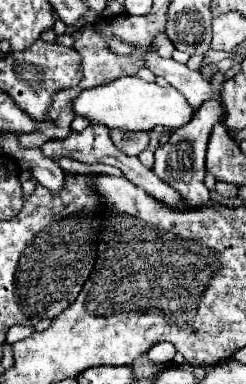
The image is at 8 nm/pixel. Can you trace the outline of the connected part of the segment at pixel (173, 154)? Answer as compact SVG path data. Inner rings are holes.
M216 74L210 80L212 96L194 114L194 120L190 120L190 124L178 128L178 130L174 130L170 134L170 140L156 148L156 164L152 168L154 174L160 180L166 180L166 184L176 188L178 192L182 192L182 196L186 196L188 204L202 204L206 198L210 198L210 192L204 186L204 176L206 176L204 160L206 160L206 146L208 146L208 140L210 140L210 132L226 116L226 108L222 104L222 96L220 96L220 88L222 88L224 82L226 82L226 76L224 74Z

